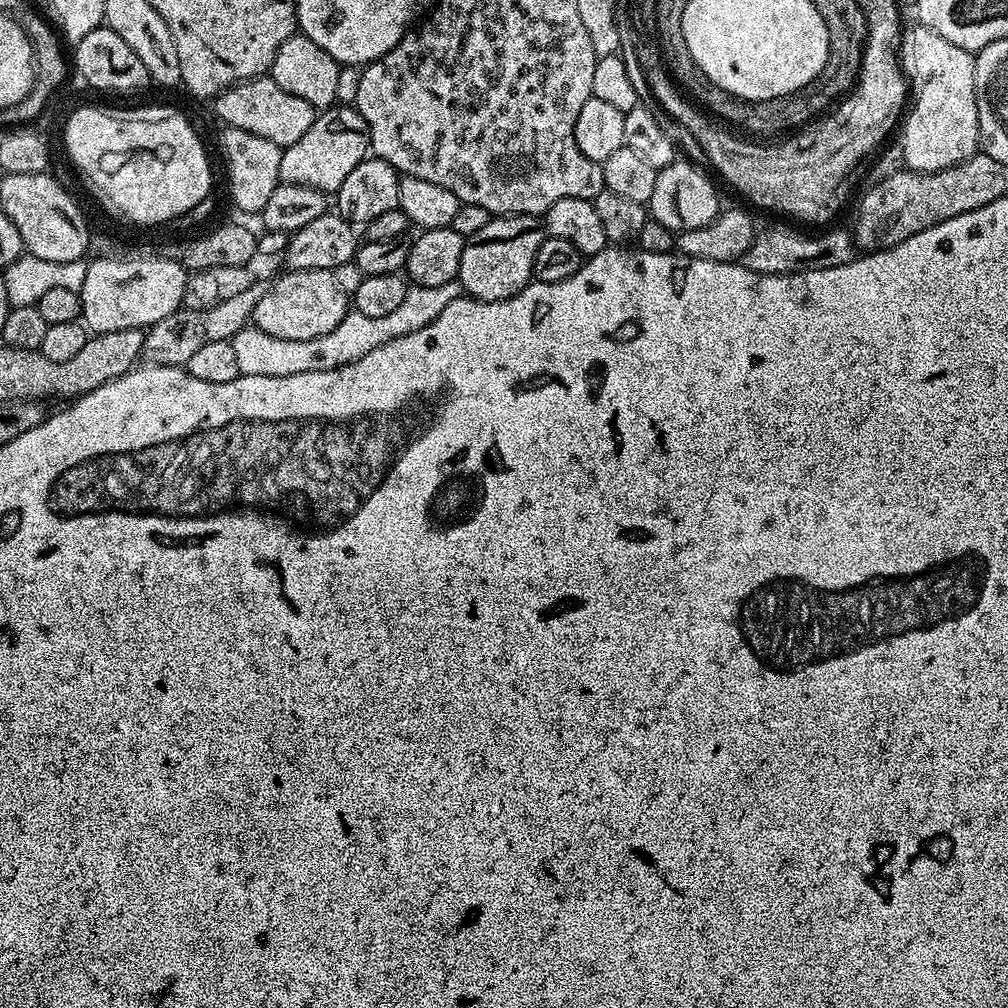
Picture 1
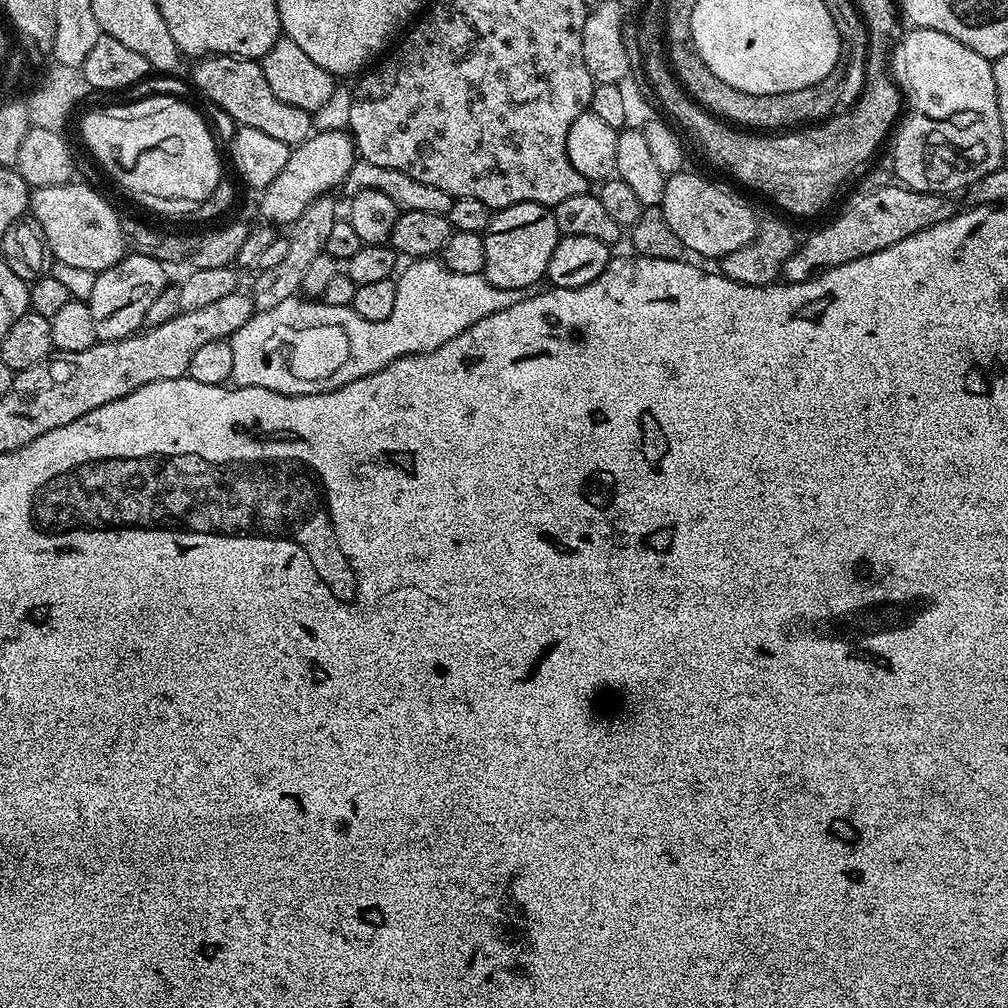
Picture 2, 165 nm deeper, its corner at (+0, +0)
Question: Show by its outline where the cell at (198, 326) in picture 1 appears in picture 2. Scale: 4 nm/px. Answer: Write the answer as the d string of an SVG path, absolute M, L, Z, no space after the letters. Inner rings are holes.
M327 195L310 202L310 206L306 206L306 210L302 210L302 214L290 225L290 250L286 250L286 258L282 258L278 266L270 266L255 273L256 281L253 282L250 292L257 309L270 310L270 306L286 302L286 298L296 296L303 289L306 270L310 270L310 262L314 262L314 258L318 258L324 252L326 237L338 218L336 204L332 199L331 195Z

